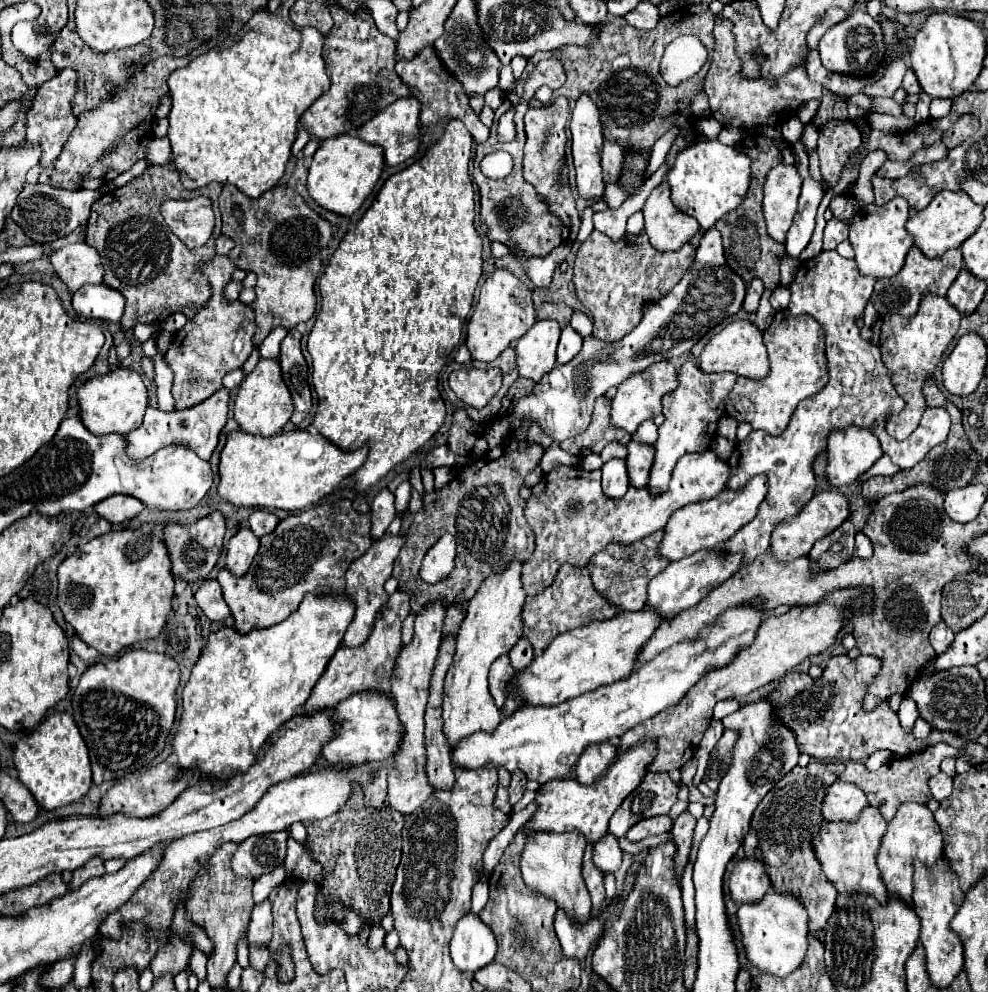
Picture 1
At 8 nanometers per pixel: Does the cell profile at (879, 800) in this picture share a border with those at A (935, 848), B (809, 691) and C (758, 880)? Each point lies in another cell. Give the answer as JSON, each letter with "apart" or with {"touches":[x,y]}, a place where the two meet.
{"A":{"touches":[903,803]},"B":{"touches":[915,751]},"C":"apart"}

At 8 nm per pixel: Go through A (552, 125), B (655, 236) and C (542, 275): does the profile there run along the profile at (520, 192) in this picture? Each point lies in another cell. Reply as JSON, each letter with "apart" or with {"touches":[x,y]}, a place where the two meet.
{"A":{"touches":[530,182]},"B":"apart","C":{"touches":[543,255]}}

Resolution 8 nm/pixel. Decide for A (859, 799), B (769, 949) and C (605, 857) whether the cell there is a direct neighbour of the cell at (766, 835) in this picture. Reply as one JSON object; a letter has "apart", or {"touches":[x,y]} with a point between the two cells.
{"A":{"touches":[824,798]},"B":{"touches":[798,901]},"C":"apart"}

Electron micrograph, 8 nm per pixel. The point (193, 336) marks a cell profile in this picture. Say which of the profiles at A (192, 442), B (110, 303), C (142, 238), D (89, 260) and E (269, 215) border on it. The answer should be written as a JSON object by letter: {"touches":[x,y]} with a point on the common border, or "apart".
{"A":{"touches":[199,403]},"B":"apart","C":{"touches":[208,283]},"D":"apart","E":{"touches":[254,326]}}

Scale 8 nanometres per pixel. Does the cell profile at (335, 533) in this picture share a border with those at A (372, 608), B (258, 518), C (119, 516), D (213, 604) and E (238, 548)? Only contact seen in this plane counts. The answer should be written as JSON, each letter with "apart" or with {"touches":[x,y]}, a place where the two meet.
{"A":{"touches":[351,563]},"B":{"touches":[271,531]},"C":"apart","D":{"touches":[222,596]},"E":{"touches":[250,564]}}

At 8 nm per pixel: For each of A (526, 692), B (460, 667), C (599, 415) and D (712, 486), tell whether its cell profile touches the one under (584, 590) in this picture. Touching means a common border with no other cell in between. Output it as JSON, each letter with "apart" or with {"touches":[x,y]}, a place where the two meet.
{"A":{"touches":[576,628]},"B":{"touches":[521,615]},"C":"apart","D":{"touches":[556,575]}}

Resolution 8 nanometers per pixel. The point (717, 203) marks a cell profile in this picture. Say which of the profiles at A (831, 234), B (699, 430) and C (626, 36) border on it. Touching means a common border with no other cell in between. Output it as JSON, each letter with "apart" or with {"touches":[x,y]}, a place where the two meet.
{"A":"apart","B":"apart","C":{"touches":[682,151]}}

